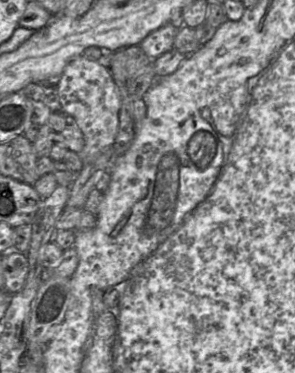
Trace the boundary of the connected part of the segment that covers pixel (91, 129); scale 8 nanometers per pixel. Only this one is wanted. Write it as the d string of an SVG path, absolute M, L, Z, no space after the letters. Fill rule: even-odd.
M81 55L64 67L62 74L55 80L55 91L63 110L75 119L83 133L84 147L77 154L84 166L115 142L120 111L118 88L104 62L90 61Z

